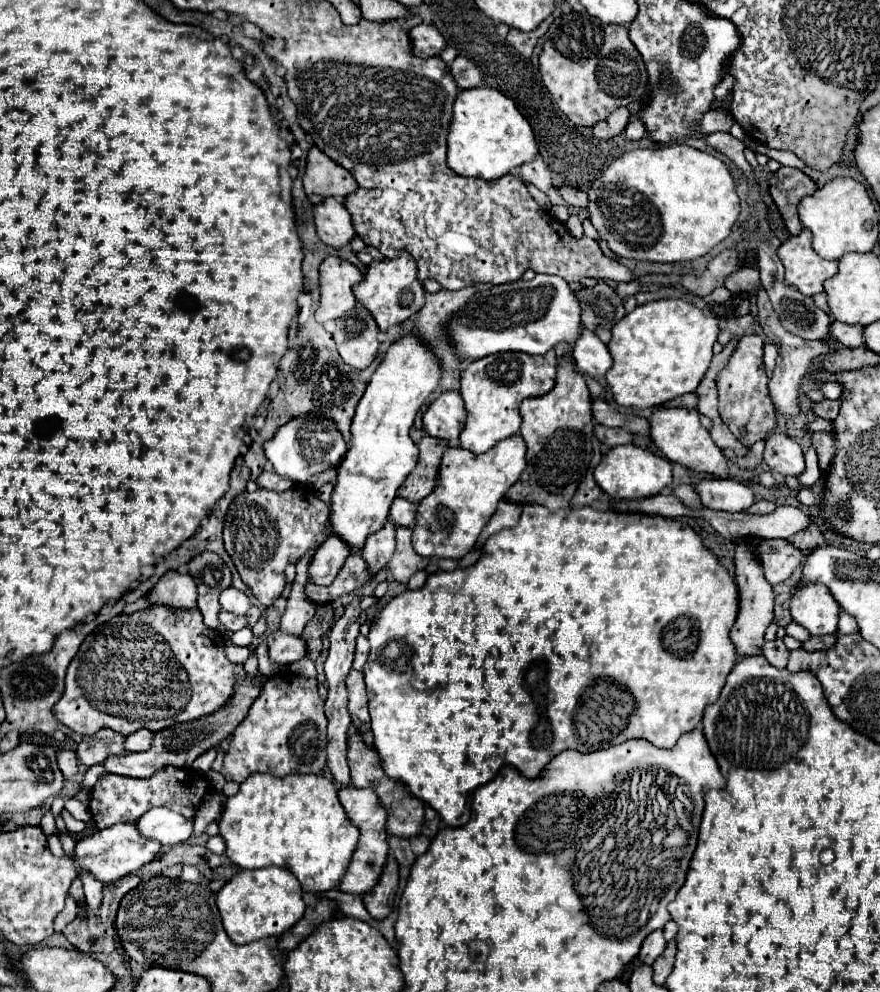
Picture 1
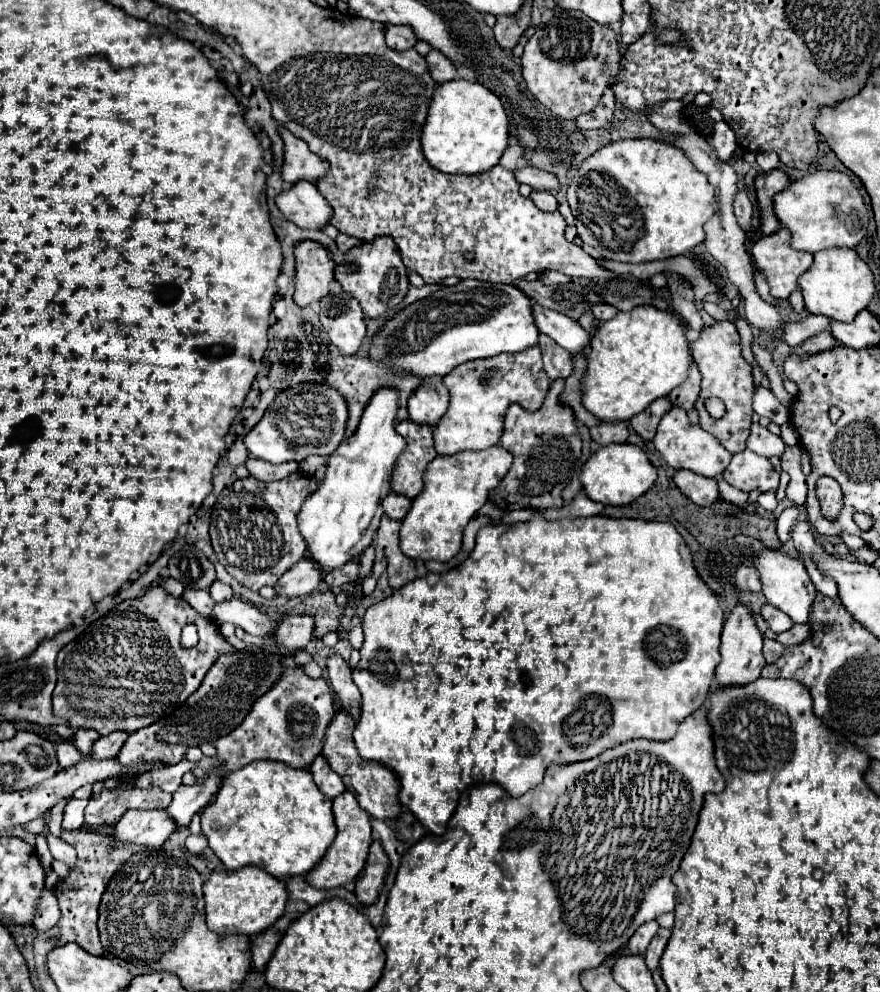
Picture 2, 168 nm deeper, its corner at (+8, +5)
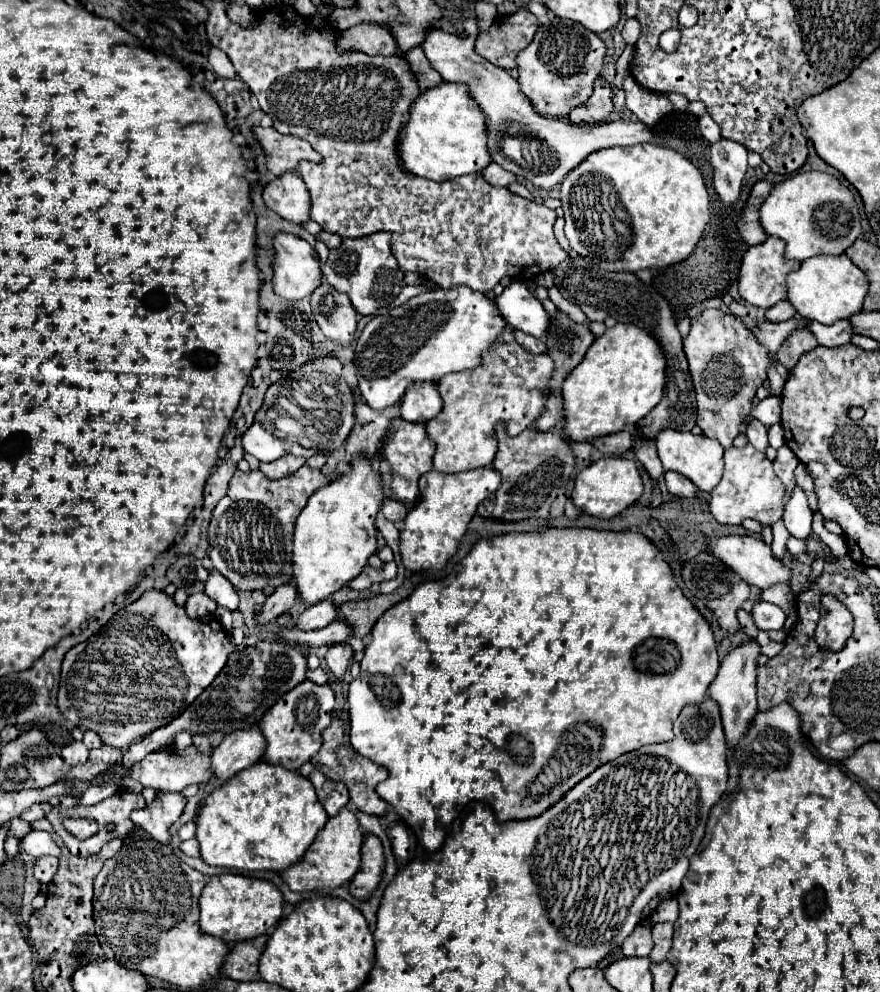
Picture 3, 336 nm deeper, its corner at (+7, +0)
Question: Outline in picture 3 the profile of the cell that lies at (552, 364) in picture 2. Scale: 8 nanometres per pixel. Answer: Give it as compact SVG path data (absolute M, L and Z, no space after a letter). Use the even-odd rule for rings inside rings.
M513 331L513 335L515 335L515 339L517 339L527 351L531 351L531 353L547 353L547 345L545 345L543 341L539 341L539 339L535 339L535 337L529 337L529 335L525 335L523 331Z

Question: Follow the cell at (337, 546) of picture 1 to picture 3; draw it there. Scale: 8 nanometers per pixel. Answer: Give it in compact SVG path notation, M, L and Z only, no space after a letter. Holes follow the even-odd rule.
M285 583L283 587L277 587L275 593L267 597L267 601L261 609L261 615L257 615L255 623L265 625L265 623L275 621L279 615L287 613L297 603L297 599L299 599L299 593L295 591L293 583Z

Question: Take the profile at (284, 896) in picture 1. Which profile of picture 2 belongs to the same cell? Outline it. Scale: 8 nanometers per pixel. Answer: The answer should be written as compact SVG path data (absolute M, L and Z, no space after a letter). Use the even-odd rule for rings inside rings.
M246 866L242 870L218 870L212 872L210 878L204 882L204 900L206 900L206 926L216 932L218 936L228 934L246 934L254 936L272 926L282 914L288 900L286 886L258 870L256 866Z

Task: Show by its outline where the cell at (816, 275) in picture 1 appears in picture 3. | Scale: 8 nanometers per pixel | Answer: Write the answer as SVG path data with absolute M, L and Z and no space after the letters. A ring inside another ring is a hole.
M769 237L765 243L761 245L753 245L745 251L743 255L743 263L741 263L741 271L739 271L739 295L751 303L751 305L757 305L757 307L763 307L763 309L769 309L773 305L777 305L779 301L787 299L787 285L785 285L785 279L791 271L799 269L801 263L799 261L789 261L785 255L783 255L783 249L785 249L785 243L783 239L775 239L775 237Z

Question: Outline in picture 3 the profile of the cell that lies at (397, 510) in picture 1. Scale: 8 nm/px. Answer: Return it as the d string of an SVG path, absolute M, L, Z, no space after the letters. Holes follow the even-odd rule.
M385 499L381 511L383 511L383 515L385 515L389 521L393 521L397 527L403 525L403 521L405 521L405 517L407 517L407 513L409 513L403 503L393 501L393 499Z

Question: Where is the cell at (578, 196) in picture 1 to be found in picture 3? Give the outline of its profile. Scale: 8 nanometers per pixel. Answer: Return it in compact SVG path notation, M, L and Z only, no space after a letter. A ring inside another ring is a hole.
M491 163L491 167L487 167L487 171L483 171L483 177L491 183L491 185L501 185L507 187L511 183L515 183L515 175L511 175L507 169L499 167L497 163Z

